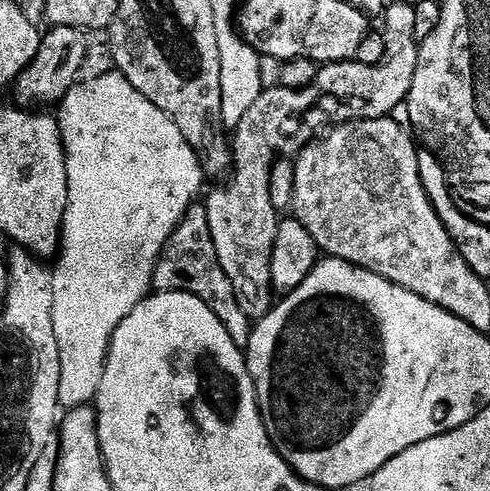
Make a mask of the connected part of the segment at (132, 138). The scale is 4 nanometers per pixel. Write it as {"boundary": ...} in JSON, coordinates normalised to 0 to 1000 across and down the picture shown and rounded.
{"boundary":[[[222,141],[216,153],[198,153],[192,161],[159,165],[139,185],[120,212],[120,257],[124,263],[124,293],[133,299],[133,344],[137,348],[137,418],[133,440],[124,452],[124,491],[120,517],[114,521],[116,546],[106,546],[108,619],[104,621],[104,654],[112,662],[112,703],[120,703],[120,817],[124,829],[147,833],[188,823],[198,809],[202,776],[210,768],[214,725],[222,721],[222,697],[231,690],[235,670],[294,613],[312,585],[312,558],[320,546],[320,530],[329,525],[335,499],[353,470],[369,454],[386,424],[396,420],[402,395],[410,389],[410,371],[422,365],[412,342],[410,324],[394,297],[365,271],[361,257],[345,238],[327,226],[259,157],[251,157],[237,141]]]}

